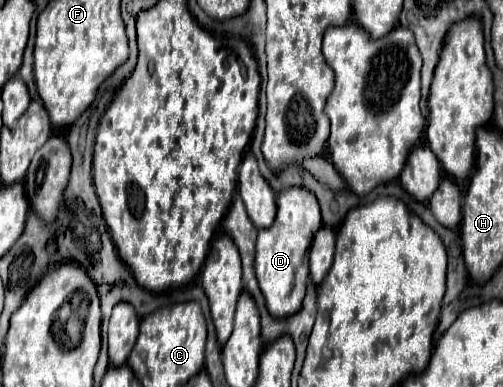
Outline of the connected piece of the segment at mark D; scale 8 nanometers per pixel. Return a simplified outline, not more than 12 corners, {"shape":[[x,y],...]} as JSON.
{"shape":[[307,186],[285,188],[257,236],[257,280],[271,314],[301,306],[307,250],[323,226]]}

